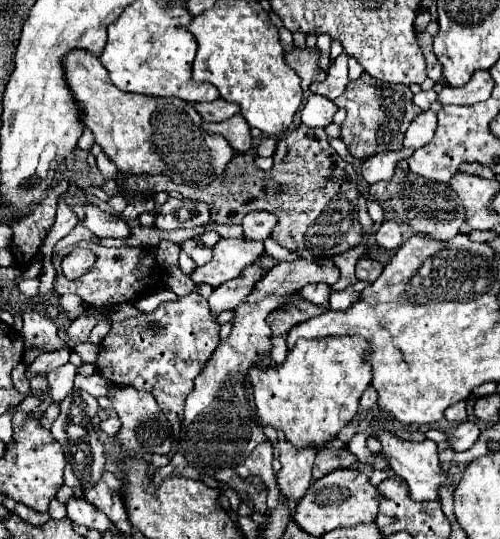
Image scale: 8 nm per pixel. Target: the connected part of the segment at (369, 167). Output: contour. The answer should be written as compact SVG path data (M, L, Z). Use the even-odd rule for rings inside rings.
M402 149L393 151L393 153L377 153L371 155L363 161L361 165L361 175L363 179L371 185L371 183L379 183L379 181L391 181L393 173L395 173L395 163L397 159L405 159L414 152L413 149Z

